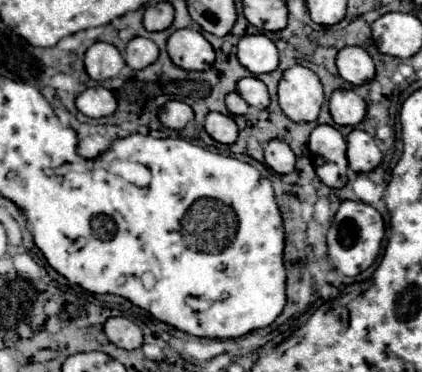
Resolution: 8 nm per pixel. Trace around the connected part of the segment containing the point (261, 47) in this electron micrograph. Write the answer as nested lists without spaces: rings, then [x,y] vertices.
[[[263,33],[243,35],[237,43],[237,57],[243,67],[247,67],[253,75],[271,73],[279,65],[277,47]]]

